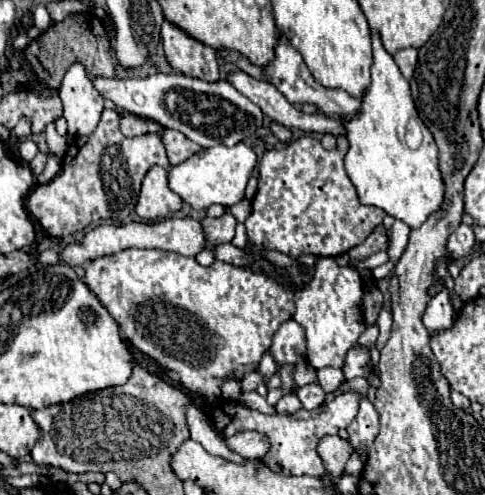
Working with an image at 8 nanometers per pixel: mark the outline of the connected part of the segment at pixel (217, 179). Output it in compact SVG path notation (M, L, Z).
M239 142L235 146L217 144L213 148L205 148L199 154L191 156L183 164L169 170L169 188L179 194L193 210L207 210L211 204L221 204L231 208L233 204L245 198L247 182L257 164L257 154L251 146Z

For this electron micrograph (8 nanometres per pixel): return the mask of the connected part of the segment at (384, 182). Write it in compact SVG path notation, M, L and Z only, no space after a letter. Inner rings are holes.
M373 34L371 40L375 58L371 66L371 86L361 98L363 108L359 116L345 124L349 140L345 170L357 188L361 204L381 208L385 214L405 222L409 228L419 228L431 214L441 210L445 200L445 182L439 172L435 140L417 118L419 114L411 100L409 82L401 76L393 56L383 48L379 36ZM411 120L415 120L423 132L423 144L417 150L409 148L405 140L407 124Z

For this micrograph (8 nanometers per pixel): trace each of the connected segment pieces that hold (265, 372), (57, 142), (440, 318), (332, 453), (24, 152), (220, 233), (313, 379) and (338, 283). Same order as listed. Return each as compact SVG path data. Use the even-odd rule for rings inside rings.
M265 352L263 358L261 358L261 364L259 364L259 374L263 376L263 384L269 382L269 378L277 372L277 368L279 368L279 366L275 364L275 360L271 360L271 354Z
M49 124L49 126L45 128L45 136L47 136L49 154L53 154L53 156L57 156L57 158L63 158L65 150L69 148L67 138L65 138L65 136L59 136L59 134L55 132L55 126L53 126L53 124Z
M441 292L433 296L423 312L423 324L431 336L451 328L453 318L455 318L455 310L449 304L449 292Z
M325 436L317 444L317 454L325 464L325 470L335 478L339 478L345 472L345 464L347 464L351 452L353 450L351 450L349 442L339 436Z
M27 138L27 140L21 140L21 144L19 144L19 152L21 152L21 158L23 158L25 162L31 162L39 150L37 150L37 144L35 144L33 140Z
M225 212L221 218L203 218L201 224L203 224L205 232L207 232L209 246L213 246L213 244L223 244L223 242L233 240L237 220L229 212Z
M307 362L295 366L295 384L305 386L305 384L317 384L317 374L313 368L307 366Z
M319 258L315 264L315 276L311 284L295 292L295 316L293 320L303 326L307 338L307 362L315 368L343 368L347 352L357 342L359 334L367 328L361 320L359 300L363 294L363 282L355 272L337 272L333 258Z

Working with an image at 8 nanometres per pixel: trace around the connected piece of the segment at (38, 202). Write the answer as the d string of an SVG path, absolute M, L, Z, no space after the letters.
M103 110L99 126L89 136L77 138L73 154L71 150L65 154L61 174L31 192L27 208L53 238L73 236L97 220L125 222L135 210L141 182L153 166L169 168L159 136L125 138L119 132L119 114Z

